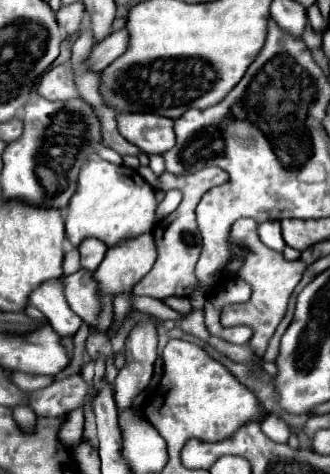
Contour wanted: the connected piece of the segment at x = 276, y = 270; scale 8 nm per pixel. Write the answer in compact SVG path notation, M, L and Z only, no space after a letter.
M243 218L239 222L235 222L233 228L233 242L235 242L235 250L245 254L245 264L239 270L239 278L243 278L245 282L251 284L253 288L253 296L247 303L230 305L223 308L220 320L223 326L230 327L240 324L248 325L253 330L253 338L249 342L251 350L261 358L267 350L267 344L275 332L275 328L279 326L279 322L285 316L287 310L287 302L289 296L293 294L295 286L299 284L307 264L303 260L285 260L281 252L275 252L271 248L267 248L257 234L257 222L253 218Z

